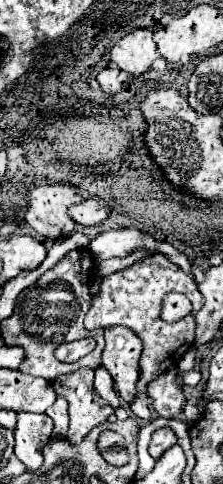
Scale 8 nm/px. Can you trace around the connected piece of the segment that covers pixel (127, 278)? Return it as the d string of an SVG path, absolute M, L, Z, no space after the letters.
M153 254L151 258L133 264L131 268L125 268L123 272L115 272L111 276L105 276L99 284L99 292L93 296L91 308L85 316L85 328L95 330L95 328L109 328L109 326L125 326L133 330L141 340L143 340L143 396L131 404L131 412L139 418L149 422L149 398L145 386L163 372L163 368L171 368L171 364L177 364L181 356L193 346L195 340L195 318L189 314L187 318L179 322L163 322L159 316L161 310L161 300L169 292L183 292L191 304L193 310L199 310L203 306L203 296L197 290L197 284L191 276L187 276L179 266L167 260L163 254Z

